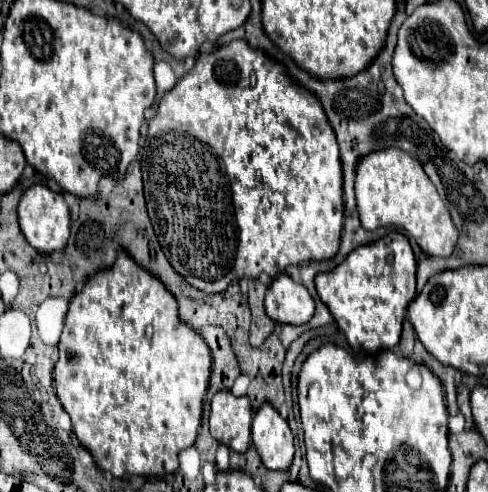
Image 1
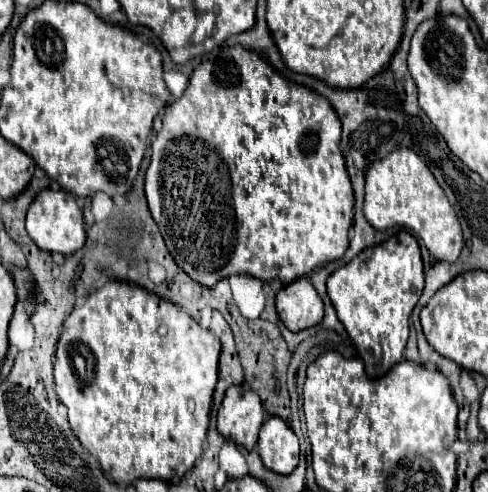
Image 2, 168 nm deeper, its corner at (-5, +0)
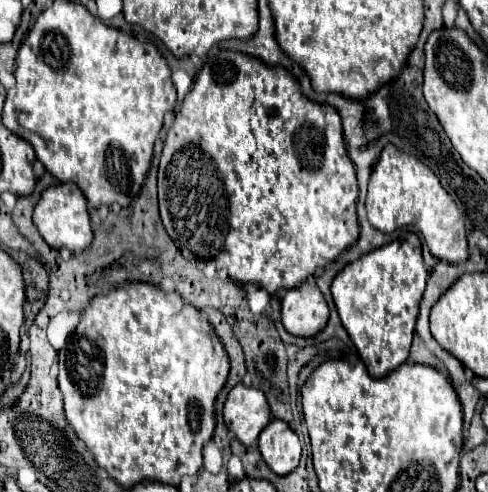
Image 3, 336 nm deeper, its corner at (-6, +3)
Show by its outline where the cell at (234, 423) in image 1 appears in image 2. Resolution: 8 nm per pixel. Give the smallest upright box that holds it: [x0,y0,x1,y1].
[218,385,264,449]

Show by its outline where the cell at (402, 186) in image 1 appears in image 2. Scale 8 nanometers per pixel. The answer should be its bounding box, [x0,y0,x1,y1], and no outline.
[364,149,464,261]

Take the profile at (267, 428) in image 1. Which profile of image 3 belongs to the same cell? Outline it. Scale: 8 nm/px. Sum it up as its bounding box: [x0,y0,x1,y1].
[259,420,301,476]

